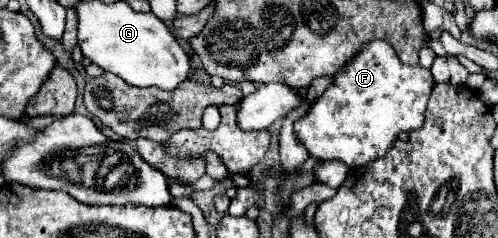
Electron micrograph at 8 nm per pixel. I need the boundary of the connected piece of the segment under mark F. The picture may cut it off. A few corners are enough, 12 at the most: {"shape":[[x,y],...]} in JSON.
{"shape":[[371,40],[297,120],[351,168],[421,128],[435,80]]}

